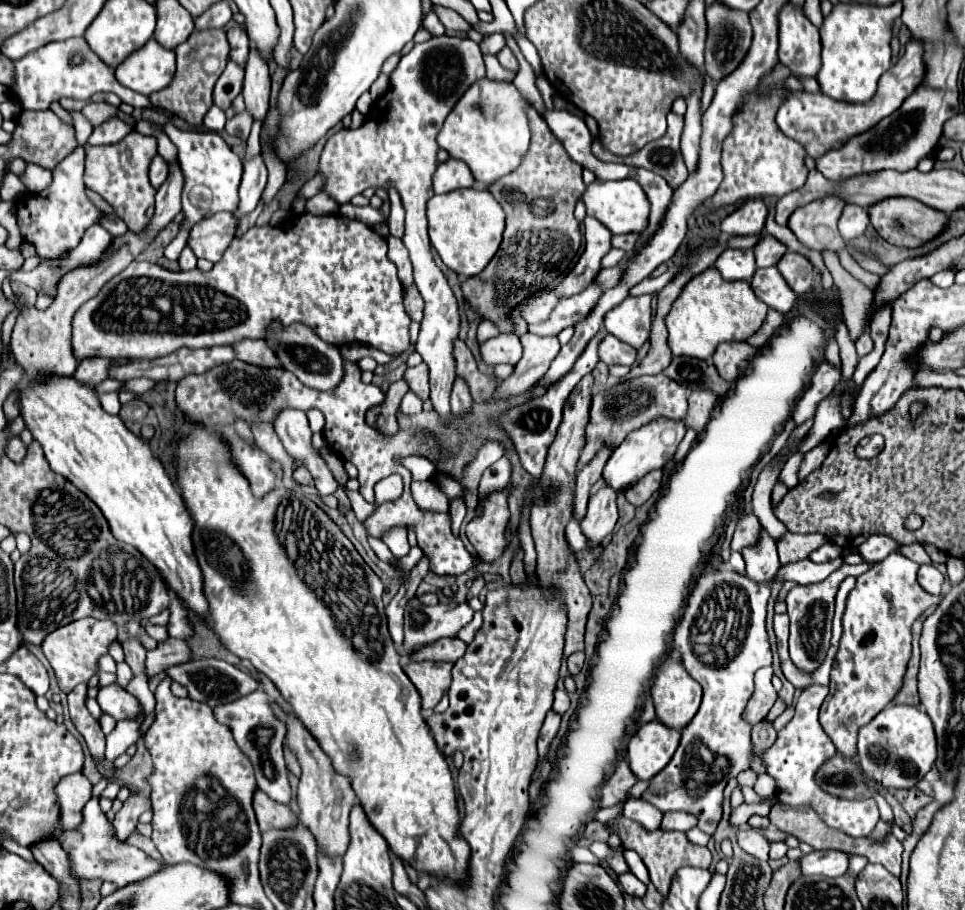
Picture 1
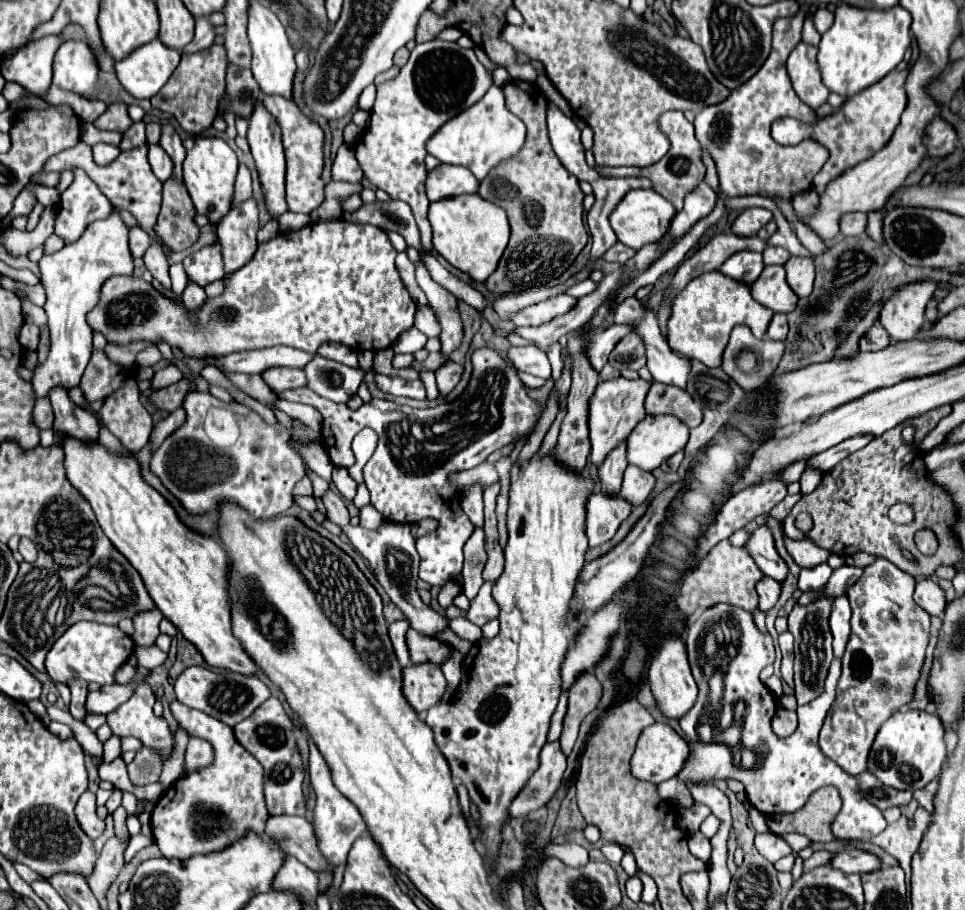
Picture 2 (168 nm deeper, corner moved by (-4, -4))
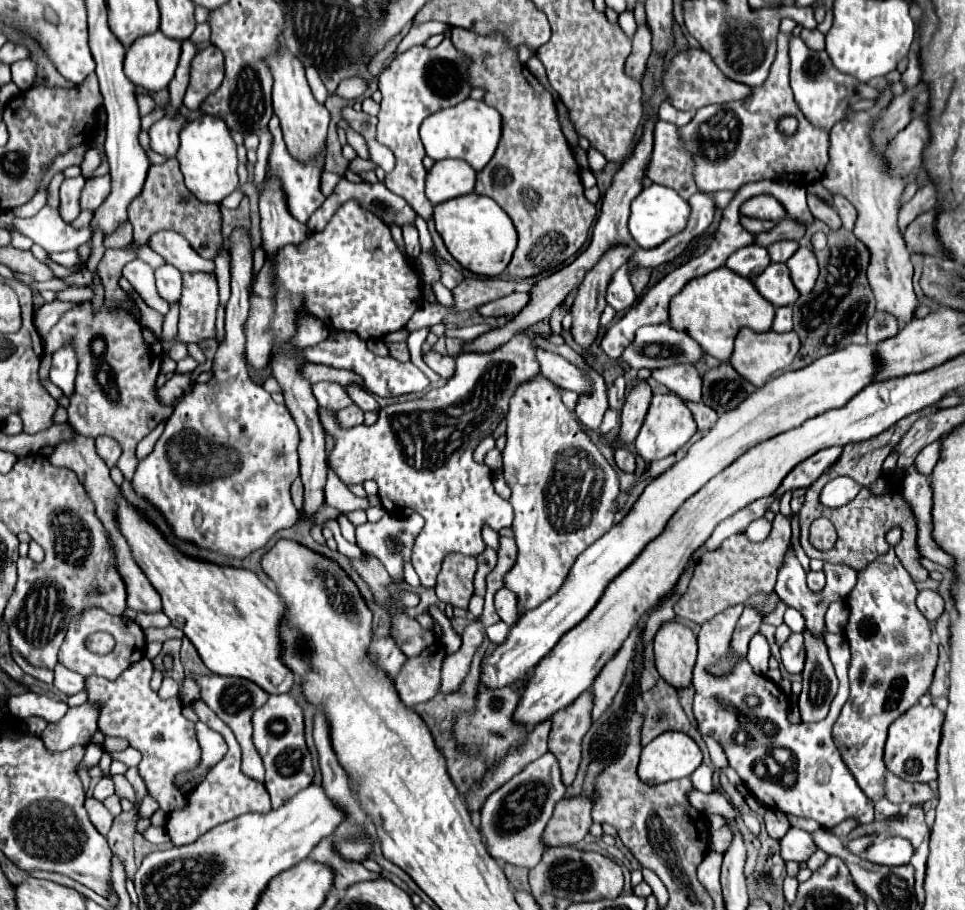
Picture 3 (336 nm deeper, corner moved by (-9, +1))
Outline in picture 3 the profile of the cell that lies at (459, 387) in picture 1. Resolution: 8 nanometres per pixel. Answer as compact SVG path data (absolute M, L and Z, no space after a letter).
M427 351L421 355L423 361L437 373L441 375L443 379L449 379L453 375L453 369L455 369L455 359L449 357L449 355L439 355L435 351Z

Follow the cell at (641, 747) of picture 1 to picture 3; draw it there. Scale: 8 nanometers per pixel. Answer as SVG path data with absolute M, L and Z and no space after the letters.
M667 731L643 747L639 777L649 785L659 785L689 777L699 765L701 751L697 743L685 733Z

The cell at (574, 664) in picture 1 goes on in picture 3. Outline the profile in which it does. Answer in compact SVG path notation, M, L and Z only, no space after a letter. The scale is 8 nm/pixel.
M583 693L581 697L577 697L577 701L573 701L573 705L569 705L569 709L563 709L561 713L555 713L551 717L551 733L549 733L549 753L553 753L559 761L561 767L561 781L565 787L569 787L577 775L579 763L581 763L581 743L583 737L587 733L587 729L591 727L591 717L589 717L589 709L593 707L593 697L589 697L589 693Z

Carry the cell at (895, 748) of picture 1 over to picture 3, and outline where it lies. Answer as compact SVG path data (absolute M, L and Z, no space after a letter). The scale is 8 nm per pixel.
M913 705L889 727L885 745L885 765L891 773L911 783L929 783L937 779L937 745L941 741L943 713L935 705Z

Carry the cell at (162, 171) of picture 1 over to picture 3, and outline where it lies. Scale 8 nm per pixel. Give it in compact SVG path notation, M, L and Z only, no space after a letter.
M177 113L173 117L165 115L161 121L157 121L151 129L149 129L149 137L151 137L151 149L159 155L175 157L177 149L179 149L179 133L183 129L183 125L187 123L187 119Z

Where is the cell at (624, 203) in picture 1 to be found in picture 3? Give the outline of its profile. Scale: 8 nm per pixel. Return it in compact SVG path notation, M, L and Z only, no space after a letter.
M649 185L645 187L631 203L631 217L629 217L629 233L633 235L635 243L643 249L653 249L667 241L667 237L677 235L685 229L687 219L691 213L691 205L679 197L673 189L661 187L661 185Z

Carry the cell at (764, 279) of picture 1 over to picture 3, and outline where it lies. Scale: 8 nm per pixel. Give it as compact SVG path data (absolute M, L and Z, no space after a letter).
M771 263L753 283L773 307L793 305L793 301L797 301L799 297L799 291L791 281L785 263Z

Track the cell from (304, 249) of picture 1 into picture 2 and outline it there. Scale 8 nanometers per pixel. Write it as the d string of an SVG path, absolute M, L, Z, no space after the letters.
M336 220L336 222L312 222L312 224L306 224L304 228L300 230L294 230L294 232L280 232L278 236L274 236L272 240L268 242L262 242L258 244L258 250L256 254L252 256L252 260L248 264L244 264L242 268L238 268L236 272L228 274L226 278L222 278L224 282L224 292L220 296L214 296L214 298L206 298L206 302L200 306L200 310L196 312L188 312L184 302L182 300L174 300L174 298L168 298L164 296L162 292L154 290L154 286L150 282L146 282L144 278L138 278L134 274L130 276L112 276L104 282L102 286L102 294L100 294L100 302L98 306L88 314L88 324L92 330L100 332L108 344L114 344L114 346L126 346L126 344L132 344L132 342L150 342L150 344L160 344L160 342L166 342L170 348L178 348L186 358L206 358L206 356L224 356L224 354L232 354L232 352L242 352L242 350L254 350L254 348L270 348L270 346L292 346L292 348L298 348L298 350L304 350L304 352L310 352L310 354L316 354L316 350L322 346L322 344L328 344L328 342L338 342L338 344L344 344L352 350L384 350L384 348L390 348L396 338L406 332L408 328L412 328L414 324L414 314L416 314L416 304L414 300L410 298L408 290L404 288L400 276L398 276L398 270L394 266L394 258L396 258L396 250L394 246L388 242L388 236L372 226L372 224L354 224L354 222L346 222L346 220Z

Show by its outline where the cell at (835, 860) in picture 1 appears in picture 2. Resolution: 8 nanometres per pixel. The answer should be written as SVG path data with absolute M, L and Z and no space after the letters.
M842 848L842 852L834 854L830 860L830 866L844 872L844 874L864 874L880 868L880 860L874 854L868 854L864 850L856 848Z

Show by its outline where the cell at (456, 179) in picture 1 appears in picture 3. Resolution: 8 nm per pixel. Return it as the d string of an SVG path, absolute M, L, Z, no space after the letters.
M461 159L437 161L427 173L425 195L433 205L471 193L475 187L475 169Z

